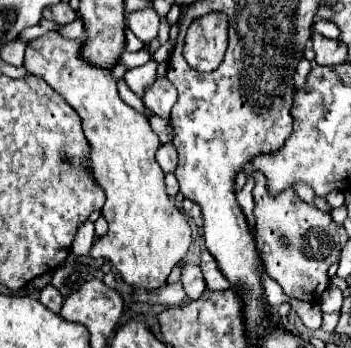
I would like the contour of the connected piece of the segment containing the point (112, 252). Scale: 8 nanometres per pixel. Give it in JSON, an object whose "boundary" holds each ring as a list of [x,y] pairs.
{"boundary":[[[46,32],[36,40],[28,42],[24,54],[24,68],[34,76],[44,78],[62,96],[62,100],[66,100],[66,104],[76,110],[82,120],[82,132],[90,146],[90,152],[86,156],[86,168],[92,174],[94,182],[106,194],[102,216],[110,226],[108,232],[94,242],[90,256],[112,262],[112,266],[118,270],[118,274],[128,286],[144,288],[148,292],[158,290],[166,286],[172,268],[184,260],[190,246],[190,226],[186,216],[182,216],[182,212],[176,208],[176,204],[168,198],[164,190],[164,172],[158,168],[158,162],[154,158],[156,150],[160,148],[158,136],[152,132],[148,120],[134,108],[124,104],[124,100],[118,96],[118,88],[114,78],[110,76],[110,70],[86,64],[80,58],[80,48],[80,40],[64,40],[58,32]]]}

